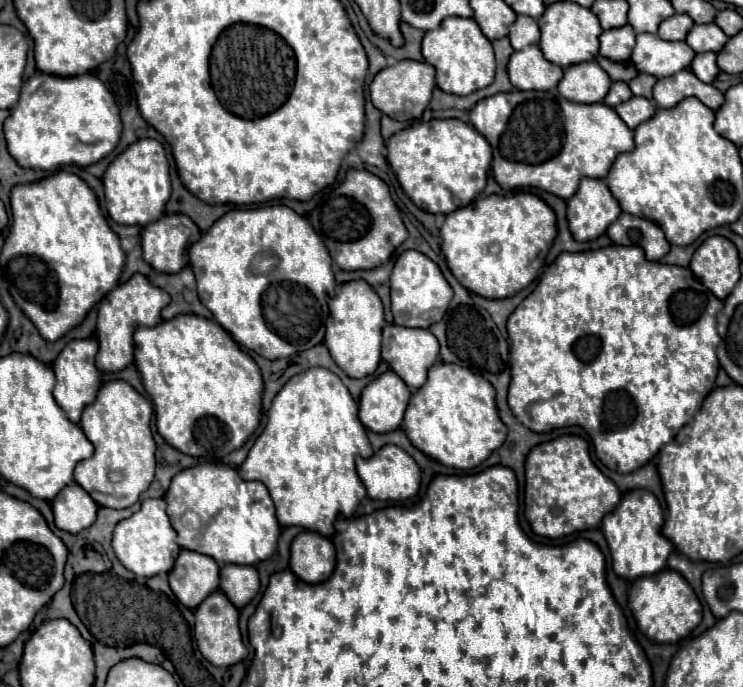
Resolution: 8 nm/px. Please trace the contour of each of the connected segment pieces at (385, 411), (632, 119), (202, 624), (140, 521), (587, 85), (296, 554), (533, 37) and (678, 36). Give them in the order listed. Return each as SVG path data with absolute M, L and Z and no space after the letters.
M385 371L363 389L359 398L359 419L375 433L393 431L401 425L409 397L411 391L405 381L393 371Z
M633 95L631 99L619 103L615 107L617 115L627 123L629 129L635 129L639 123L647 121L653 113L655 113L655 105L651 101L647 101L645 97L637 97Z
M223 591L211 593L197 609L195 609L195 641L201 651L201 655L217 665L217 667L229 667L245 659L247 647L241 641L241 631L239 631L239 611L237 607L223 595Z
M145 499L137 513L133 513L129 519L123 519L117 523L117 527L113 531L113 549L115 549L115 555L119 557L119 561L129 571L133 571L135 575L151 577L151 575L171 571L175 557L181 549L175 539L177 539L175 529L171 527L169 517L165 513L165 501L163 499Z
M595 61L575 63L565 69L557 91L575 103L601 103L611 87L609 75Z
M315 531L299 533L291 543L291 571L305 583L321 583L335 569L335 547L329 537Z
M517 15L517 21L509 27L509 39L515 51L525 49L527 45L539 43L539 25L529 15Z
M675 13L659 25L659 37L665 41L683 41L687 31L693 27L693 19L685 13Z

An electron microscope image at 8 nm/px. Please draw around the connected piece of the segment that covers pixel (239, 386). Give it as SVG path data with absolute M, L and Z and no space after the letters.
M183 313L155 327L137 327L133 339L135 365L155 405L157 431L167 443L187 455L219 461L255 433L261 419L261 371L219 323Z

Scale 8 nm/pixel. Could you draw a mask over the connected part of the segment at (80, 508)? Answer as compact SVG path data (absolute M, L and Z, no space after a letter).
M73 481L59 491L59 495L51 501L51 507L55 513L55 525L59 529L79 533L95 521L99 505Z

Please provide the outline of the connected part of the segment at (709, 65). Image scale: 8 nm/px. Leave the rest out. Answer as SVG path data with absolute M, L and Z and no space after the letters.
M707 51L707 53L697 53L693 63L691 63L691 71L705 83L711 83L717 73L719 73L719 67L715 63L715 53L713 51Z

